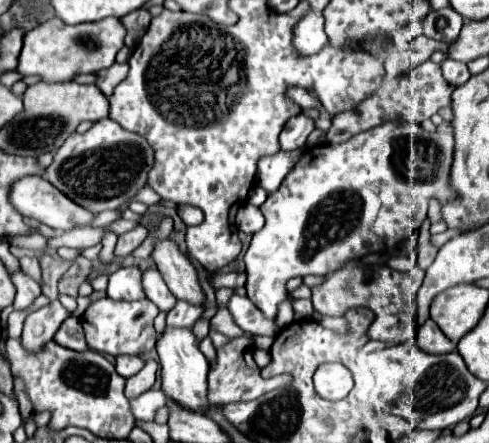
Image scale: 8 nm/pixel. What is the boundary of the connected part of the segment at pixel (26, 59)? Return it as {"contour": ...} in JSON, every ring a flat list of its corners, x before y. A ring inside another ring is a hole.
{"contour":[[51,18,25,34,17,72,21,76,39,76,47,84,69,82,79,74,97,74,99,70,113,66,117,50,123,48,123,38,125,28,119,18,75,26,63,24,59,18]]}

